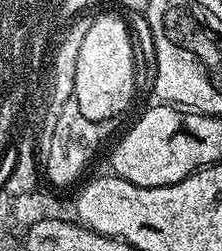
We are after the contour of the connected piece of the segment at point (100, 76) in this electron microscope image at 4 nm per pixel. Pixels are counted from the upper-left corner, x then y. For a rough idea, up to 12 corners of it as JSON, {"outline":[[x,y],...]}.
{"outline":[[118,16],[82,33],[73,99],[113,121],[133,100],[134,44]]}

